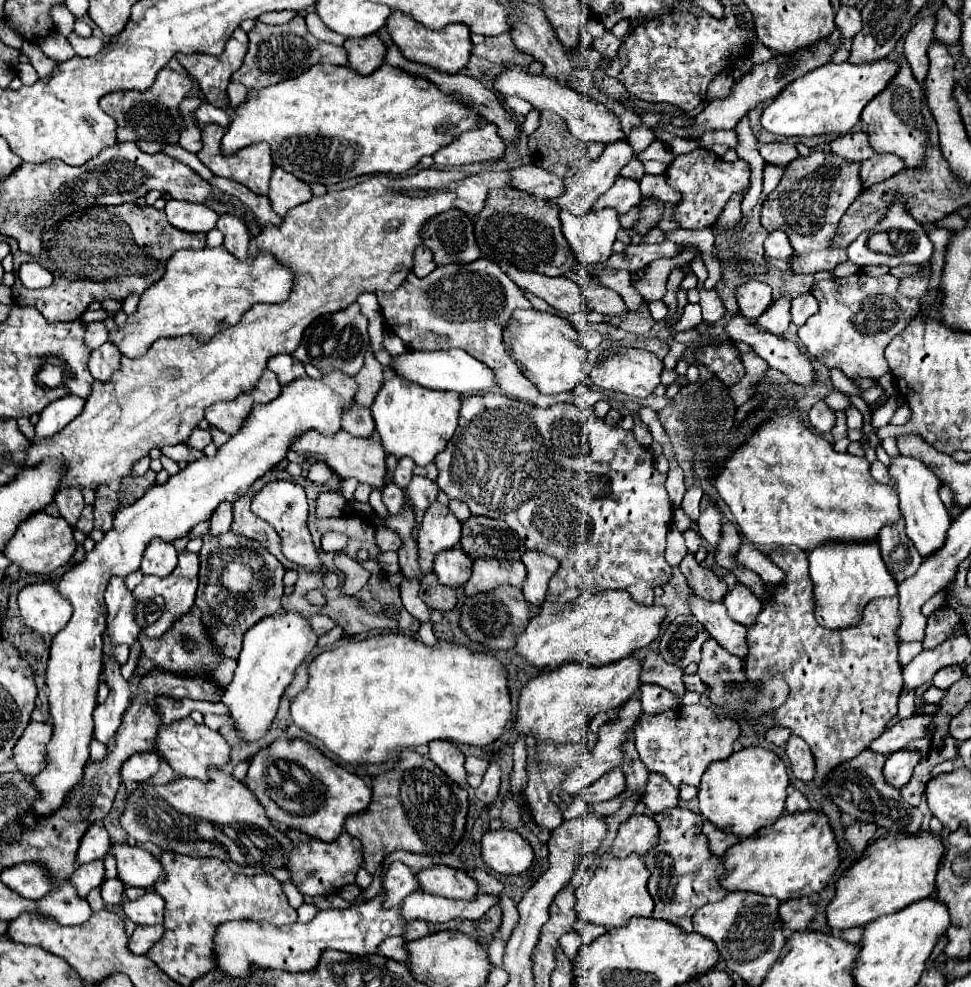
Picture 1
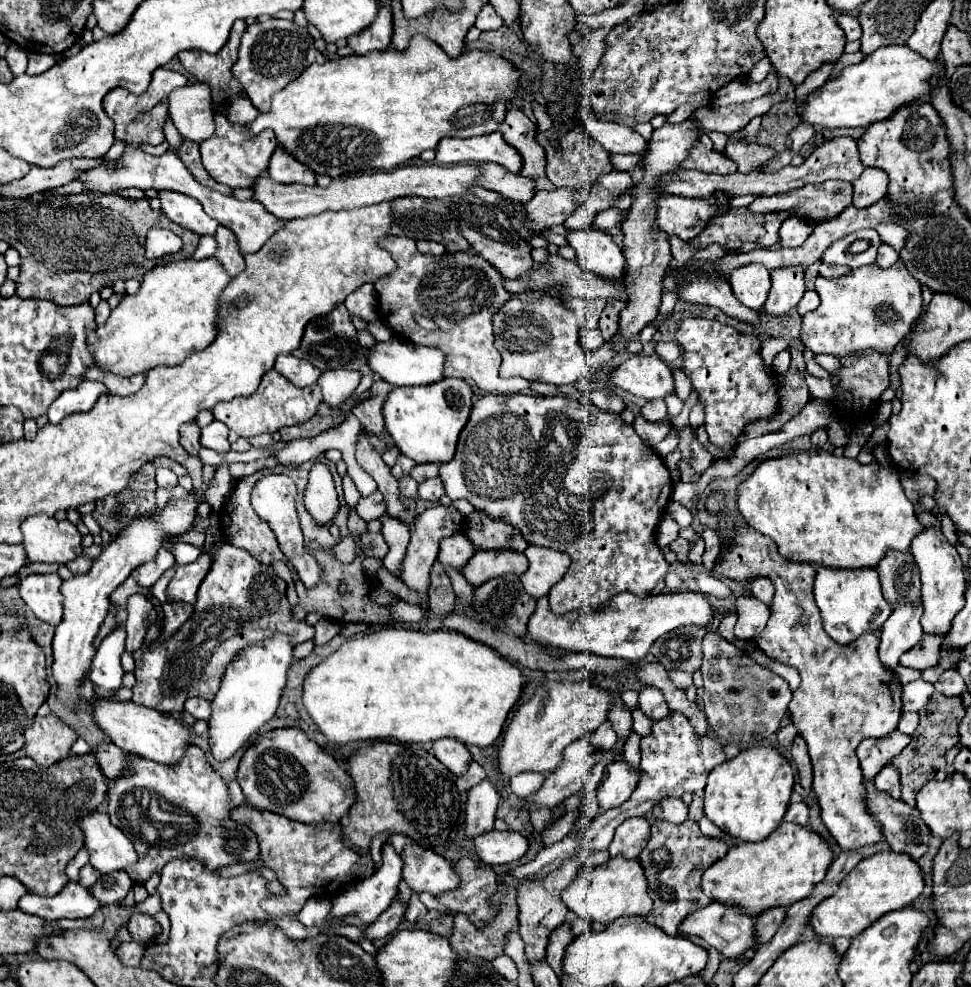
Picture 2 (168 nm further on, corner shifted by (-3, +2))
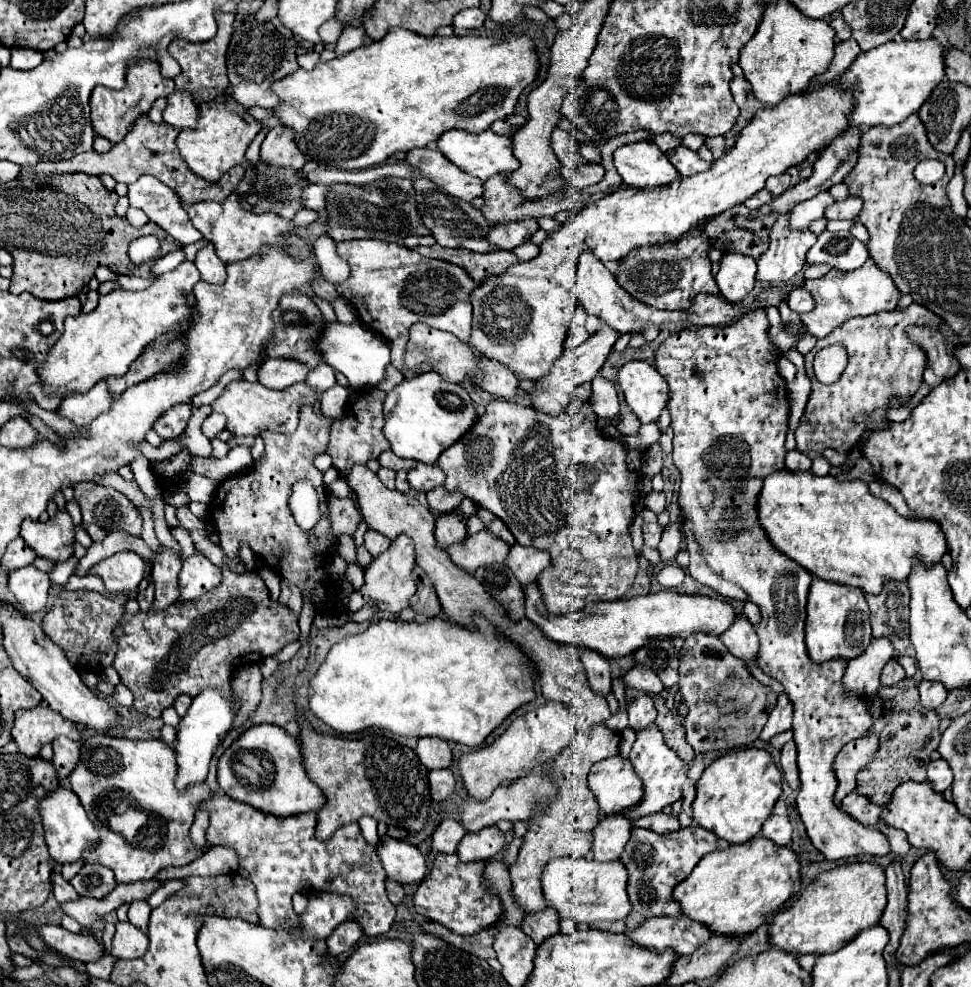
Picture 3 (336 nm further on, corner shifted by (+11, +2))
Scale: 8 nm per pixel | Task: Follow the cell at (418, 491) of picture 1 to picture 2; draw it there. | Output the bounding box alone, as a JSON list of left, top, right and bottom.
[418,478,444,502]

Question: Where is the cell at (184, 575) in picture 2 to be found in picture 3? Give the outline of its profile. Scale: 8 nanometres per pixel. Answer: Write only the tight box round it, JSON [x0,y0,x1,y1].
[180,554,222,600]

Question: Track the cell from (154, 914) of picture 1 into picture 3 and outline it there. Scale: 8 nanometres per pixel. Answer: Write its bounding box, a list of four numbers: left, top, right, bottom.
[110,922,148,960]

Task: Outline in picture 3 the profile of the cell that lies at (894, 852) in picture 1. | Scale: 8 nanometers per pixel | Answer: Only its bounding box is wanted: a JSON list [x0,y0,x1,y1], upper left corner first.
[768,862,886,956]

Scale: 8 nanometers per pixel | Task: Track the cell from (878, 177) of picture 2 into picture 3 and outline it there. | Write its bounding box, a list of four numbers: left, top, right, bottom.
[824,196,862,220]

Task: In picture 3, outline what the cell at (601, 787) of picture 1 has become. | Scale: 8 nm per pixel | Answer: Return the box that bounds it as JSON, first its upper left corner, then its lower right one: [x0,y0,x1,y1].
[588,756,644,816]

